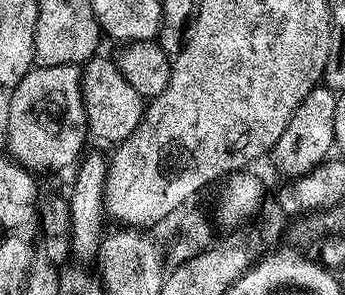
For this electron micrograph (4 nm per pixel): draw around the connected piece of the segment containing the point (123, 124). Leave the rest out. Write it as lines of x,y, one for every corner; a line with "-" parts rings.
93,56
83,63
80,75
80,99
84,102
84,111
88,121
88,133
93,139
101,138
104,142
121,144
138,128
146,109
145,99
122,76
111,57

